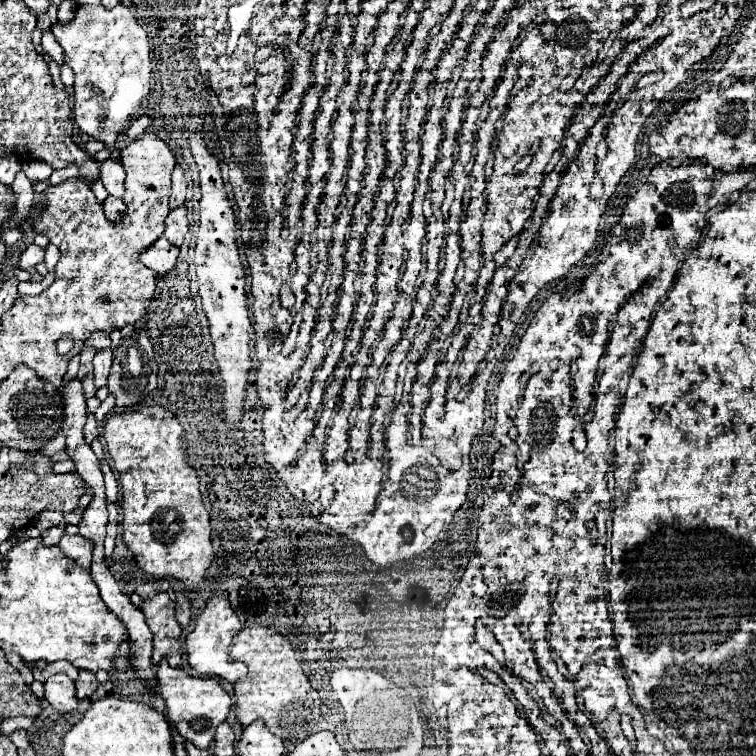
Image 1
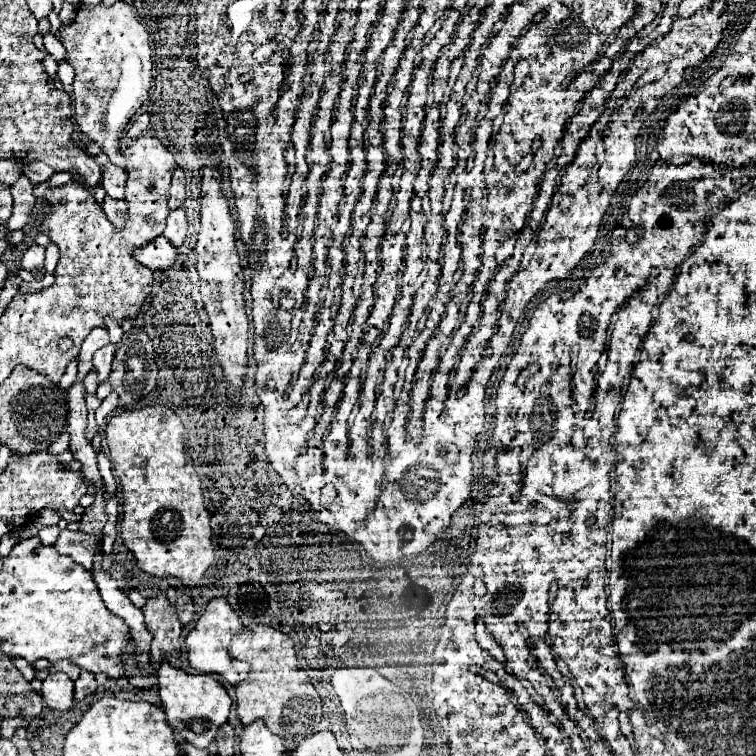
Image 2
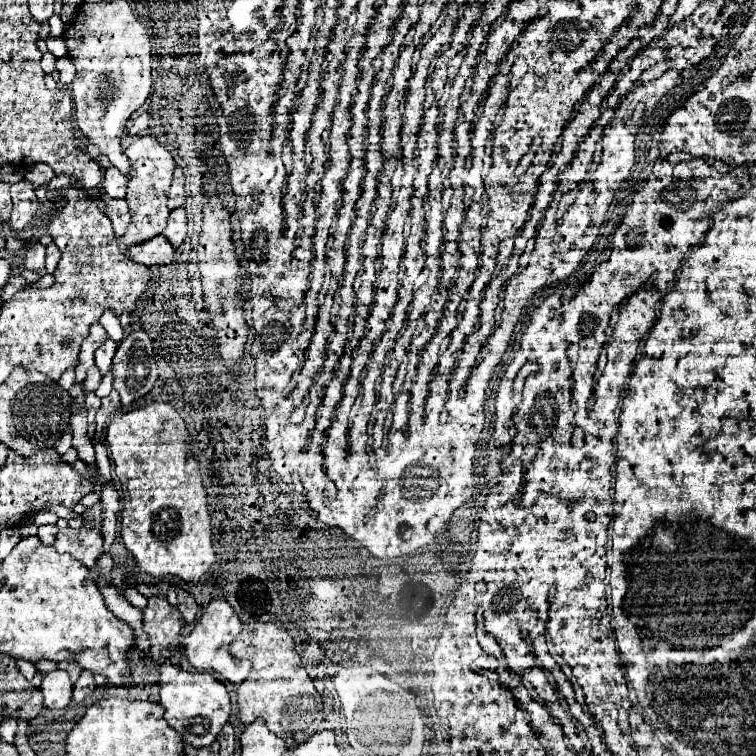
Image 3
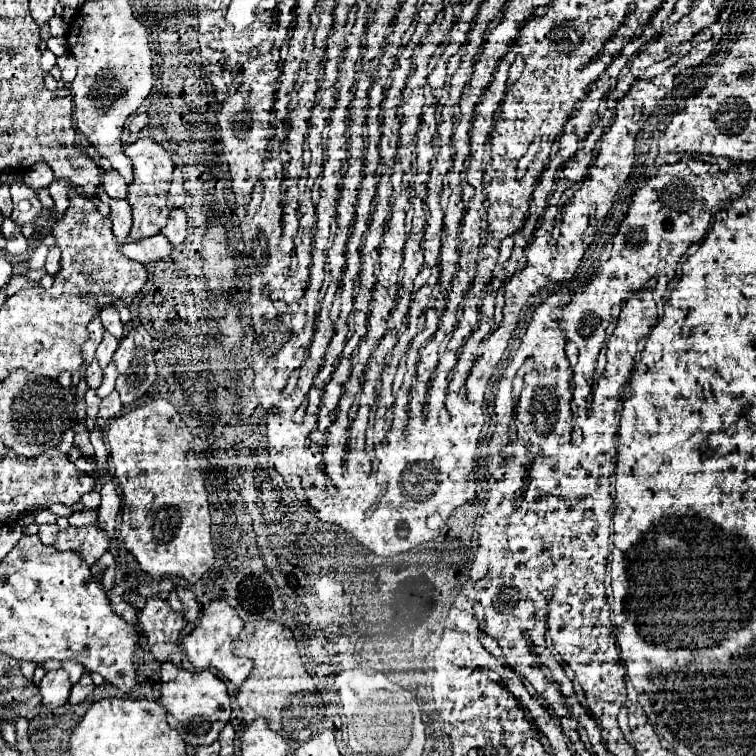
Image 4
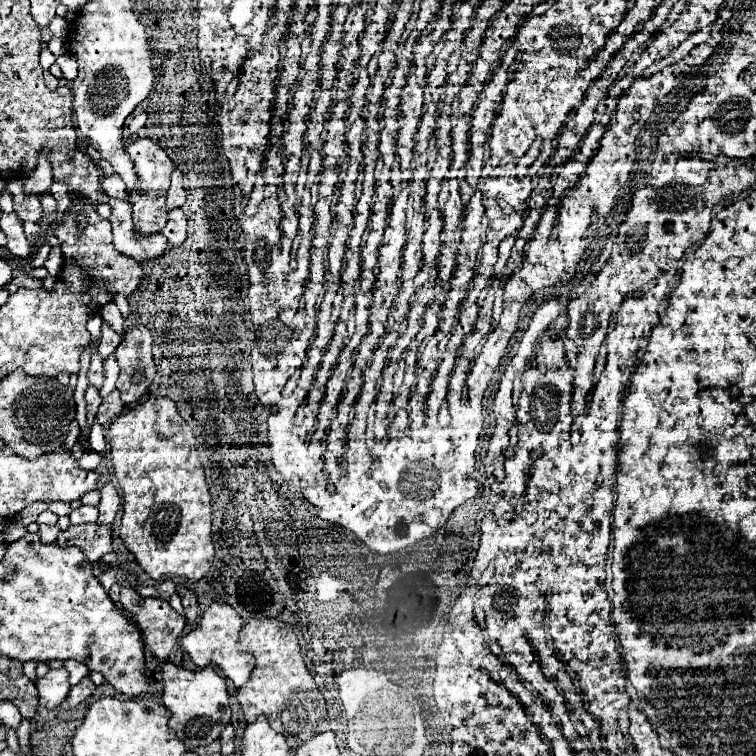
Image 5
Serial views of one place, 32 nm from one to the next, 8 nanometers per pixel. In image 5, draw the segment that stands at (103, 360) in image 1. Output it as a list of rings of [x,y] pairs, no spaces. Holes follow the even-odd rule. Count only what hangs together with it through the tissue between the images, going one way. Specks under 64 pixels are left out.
[[[104,322],[102,324],[102,338],[100,338],[100,346],[98,346],[100,356],[106,360],[116,350],[116,346],[120,344],[120,340],[122,340],[122,336],[118,332],[114,332],[110,324]]]

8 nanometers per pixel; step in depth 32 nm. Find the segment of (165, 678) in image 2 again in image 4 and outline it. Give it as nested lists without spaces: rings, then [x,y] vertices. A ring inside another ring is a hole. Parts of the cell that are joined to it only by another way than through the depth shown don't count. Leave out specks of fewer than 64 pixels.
[[[164,662],[160,702],[168,710],[170,728],[178,732],[184,744],[194,748],[202,744],[212,744],[230,720],[230,698],[226,692],[226,684],[210,670],[188,672],[184,668],[176,668],[170,662]]]

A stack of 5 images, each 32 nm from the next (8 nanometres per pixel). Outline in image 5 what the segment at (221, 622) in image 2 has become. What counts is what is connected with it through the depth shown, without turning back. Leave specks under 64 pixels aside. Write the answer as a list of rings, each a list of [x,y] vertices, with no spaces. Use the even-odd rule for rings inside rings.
[[[214,602],[208,606],[208,610],[204,612],[200,624],[190,630],[188,634],[184,634],[180,638],[180,646],[188,652],[188,656],[192,658],[192,662],[198,666],[198,668],[204,668],[204,666],[218,666],[224,670],[224,674],[234,682],[236,688],[242,688],[250,674],[252,674],[252,668],[256,666],[256,660],[252,654],[248,652],[242,652],[240,648],[240,642],[238,642],[238,634],[240,634],[240,628],[242,628],[242,618],[236,614],[236,610],[228,604],[220,604],[220,602]]]

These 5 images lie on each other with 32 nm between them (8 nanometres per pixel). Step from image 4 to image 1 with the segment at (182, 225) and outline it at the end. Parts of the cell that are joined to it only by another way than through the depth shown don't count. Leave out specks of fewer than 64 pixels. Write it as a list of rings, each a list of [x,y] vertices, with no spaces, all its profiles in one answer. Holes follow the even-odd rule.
[[[180,206],[176,210],[172,210],[166,218],[166,230],[164,230],[164,238],[168,242],[172,242],[174,246],[182,246],[184,234],[188,232],[188,220],[186,220],[186,208]]]

